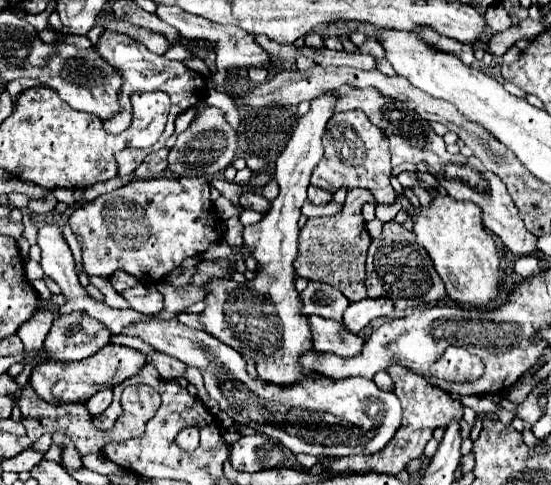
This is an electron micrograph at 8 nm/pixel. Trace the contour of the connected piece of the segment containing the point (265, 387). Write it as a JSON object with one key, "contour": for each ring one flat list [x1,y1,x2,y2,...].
{"contour":[[57,225,39,227,39,247,45,275,61,287,65,297,65,305,61,307,63,313,69,315,77,311,81,315,95,317,107,329,111,329,111,333,139,337,155,351,171,355,189,367,197,367,205,379,209,397,221,405,221,411,225,411,235,423,253,427,257,433,275,439,293,453,307,453,313,457,371,455,381,451,401,427,401,403,397,395,379,389,371,379,307,377,297,385,289,385,289,389,269,385,261,379,251,379,245,371,245,359,207,331,187,327,177,319,159,321,135,309,115,309,105,301,93,299,77,279,75,259]]}

